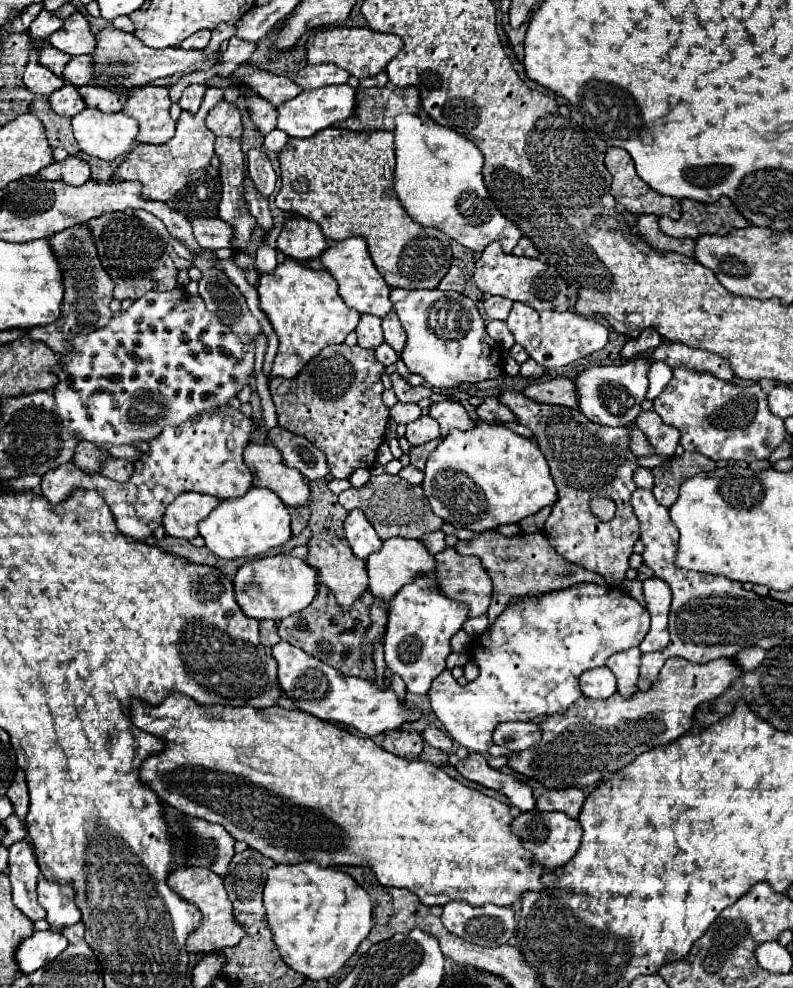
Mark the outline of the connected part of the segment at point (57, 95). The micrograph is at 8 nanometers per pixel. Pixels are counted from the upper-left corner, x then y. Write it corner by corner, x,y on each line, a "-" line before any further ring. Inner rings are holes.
66,83
62,89
54,91
54,93
48,97
48,101
50,101
50,107
52,107
58,115
64,115
64,117
74,117
74,115
78,115
78,113
86,107
86,103
84,103
82,97
78,95
76,87
74,87
74,85
68,85
68,83

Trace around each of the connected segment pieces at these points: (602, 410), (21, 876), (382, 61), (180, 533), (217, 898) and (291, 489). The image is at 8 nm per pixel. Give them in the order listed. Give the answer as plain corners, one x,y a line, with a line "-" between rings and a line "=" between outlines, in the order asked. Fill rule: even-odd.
638,357
634,361
628,361
618,367
590,367
584,373
576,377
576,389
580,397
580,411
598,425
610,425
610,427
628,427
634,423
638,413
642,411
640,403
646,397
648,391
648,373
650,361
=
18,841
8,849
8,867
10,867
10,883
14,905
30,919
44,919
44,907
38,903
36,883
38,883
38,863
28,841
=
332,27
332,29
322,29
310,35
306,43
308,51
308,63
334,63
342,69
346,69
350,75
362,79
362,77
374,77
380,71
386,69
388,61
392,61
398,51
402,49
402,39
398,35
384,35
376,33
368,27
356,29
356,27
=
184,493
174,499
164,511
162,527
166,535
178,539
194,539
198,535
198,521
206,519
220,501
210,495
=
180,867
168,875
168,885
174,893
178,893
184,901
194,903
202,913
202,923
196,931
190,933
186,939
186,951
188,953
208,953
208,951
220,951
224,947
234,947
242,937
244,929
234,921
232,915
232,901
226,895
222,877
212,873
204,867
=
246,445
244,461
254,475
254,485
274,491
284,505
300,507
310,503
310,489
304,481
304,475
286,467
274,445

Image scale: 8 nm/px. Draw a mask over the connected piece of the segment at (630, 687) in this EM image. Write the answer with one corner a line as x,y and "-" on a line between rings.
628,649
622,653
616,653
608,659
606,667
616,675
616,687
622,697
630,697
638,687
638,669
640,669
640,649

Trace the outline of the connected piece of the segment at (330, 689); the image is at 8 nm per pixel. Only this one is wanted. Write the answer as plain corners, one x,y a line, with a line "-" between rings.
280,641
270,649
270,653
278,663
280,687
294,707
322,721
350,725
366,737
376,737
386,731
396,731
404,723
418,721
422,717
416,707
408,707
404,701
400,701
390,687
376,687
374,683
362,681
360,677
346,677
338,669
308,657
300,647

